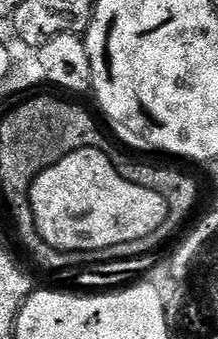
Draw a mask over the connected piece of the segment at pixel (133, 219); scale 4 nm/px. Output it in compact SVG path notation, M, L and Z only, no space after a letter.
M84 147L78 151L67 153L67 157L55 161L55 165L51 165L47 169L40 171L33 179L33 182L29 184L27 194L38 233L43 237L43 241L47 241L47 245L51 245L60 251L102 251L103 249L111 249L111 245L134 243L148 235L158 234L162 230L160 227L163 225L166 226L169 218L167 203L163 201L163 197L159 197L159 193L155 193L155 189L143 189L143 185L135 185L131 181L127 181L117 172L115 165L111 162L108 155L105 155L99 149L91 149L90 147Z

